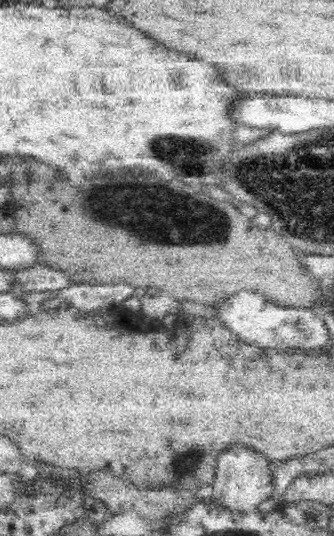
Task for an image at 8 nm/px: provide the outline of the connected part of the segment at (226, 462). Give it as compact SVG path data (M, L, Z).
M242 445L227 448L218 460L218 476L215 476L212 500L236 512L252 512L266 500L276 496L276 481L272 472L272 460L266 453L248 449Z

